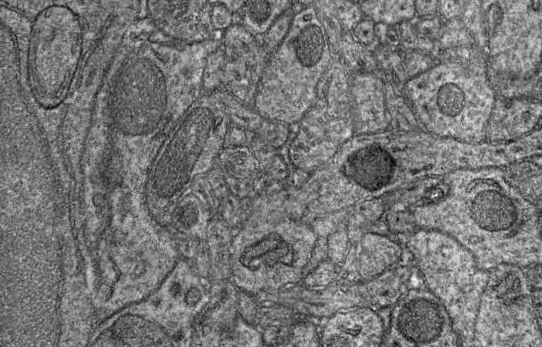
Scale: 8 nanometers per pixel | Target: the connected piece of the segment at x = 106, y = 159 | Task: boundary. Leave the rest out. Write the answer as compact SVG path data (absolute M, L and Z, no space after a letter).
M151 16L137 19L124 33L122 41L116 50L109 68L97 92L85 146L81 159L84 176L81 202L85 230L85 282L93 305L97 324L110 317L123 307L144 300L156 291L167 275L173 270L177 260L181 257L175 244L175 233L169 227L160 225L151 215L146 204L145 188L150 167L168 135L183 116L186 110L204 93L203 73L208 56L223 47L222 33L204 41L184 41L165 33Z

